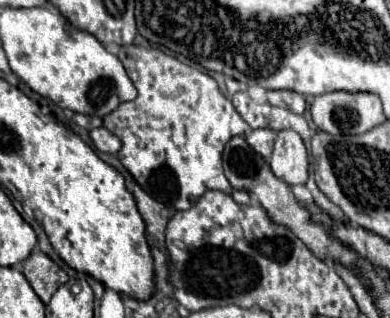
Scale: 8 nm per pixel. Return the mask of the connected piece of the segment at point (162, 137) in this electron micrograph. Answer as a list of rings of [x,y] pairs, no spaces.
[[[127,45],[119,49],[119,59],[125,65],[127,75],[137,89],[137,97],[133,101],[121,103],[115,111],[105,115],[103,127],[121,139],[123,147],[119,149],[117,157],[121,165],[141,185],[141,189],[149,193],[155,201],[171,205],[173,209],[193,207],[195,199],[199,199],[199,195],[203,195],[203,191],[209,189],[231,193],[233,187],[223,175],[221,153],[233,135],[245,133],[247,123],[237,113],[233,103],[219,91],[215,79],[159,49]]]

